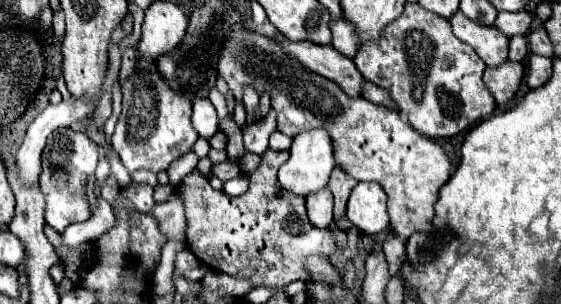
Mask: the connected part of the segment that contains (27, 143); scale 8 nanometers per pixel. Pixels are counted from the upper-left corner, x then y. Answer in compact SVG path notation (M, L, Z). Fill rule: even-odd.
M72 99L72 101L62 101L58 105L48 103L44 111L30 123L24 141L18 149L18 163L20 163L20 175L32 183L32 179L38 179L40 175L40 153L46 145L46 139L52 131L58 127L70 127L74 121L88 117L88 103L84 99Z

